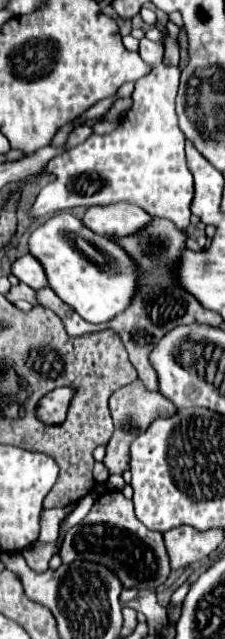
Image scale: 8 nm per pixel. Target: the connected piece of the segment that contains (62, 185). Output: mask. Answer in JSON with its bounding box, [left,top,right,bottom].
[31,25,195,229]

